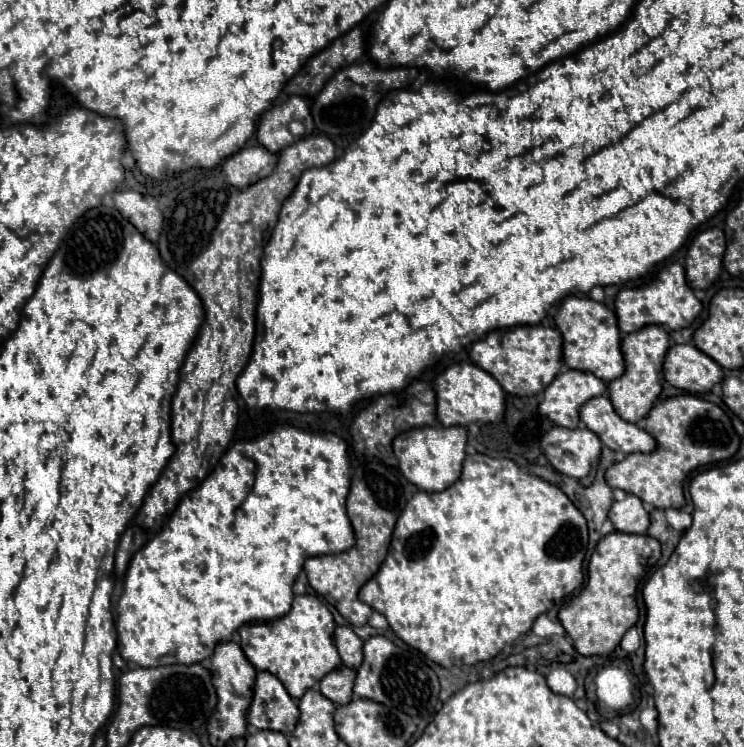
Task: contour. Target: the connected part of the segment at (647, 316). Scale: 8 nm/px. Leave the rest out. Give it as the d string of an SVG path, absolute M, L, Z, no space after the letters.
M667 264L645 287L637 288L637 290L625 288L617 294L617 300L615 300L615 312L617 312L619 328L623 334L631 334L649 324L667 326L669 330L681 330L681 328L691 326L701 310L703 306L695 298L693 290L689 288L685 280L685 270L679 264Z

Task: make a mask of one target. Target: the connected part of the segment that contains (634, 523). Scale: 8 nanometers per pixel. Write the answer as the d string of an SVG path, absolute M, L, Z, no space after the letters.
M627 494L625 500L615 502L609 510L609 520L615 530L629 534L645 534L649 528L649 512L635 494Z

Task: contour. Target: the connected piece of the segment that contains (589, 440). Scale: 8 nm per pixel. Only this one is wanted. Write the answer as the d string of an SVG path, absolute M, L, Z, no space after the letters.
M555 426L541 440L541 448L555 470L573 478L585 478L591 464L601 456L601 440L589 428L559 428Z

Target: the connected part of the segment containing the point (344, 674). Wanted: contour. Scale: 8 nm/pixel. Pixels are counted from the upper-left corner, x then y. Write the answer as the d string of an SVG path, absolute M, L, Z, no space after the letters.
M339 666L321 680L321 694L335 704L347 704L353 696L353 682L357 672L347 666Z

